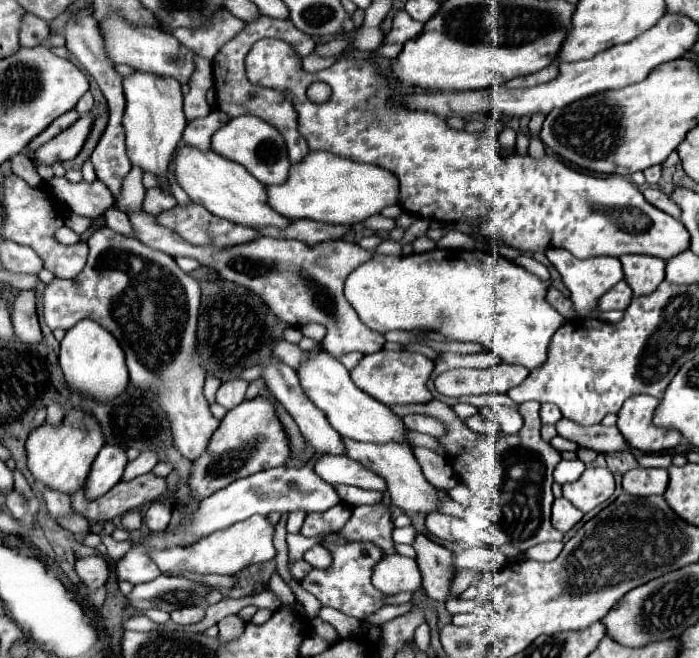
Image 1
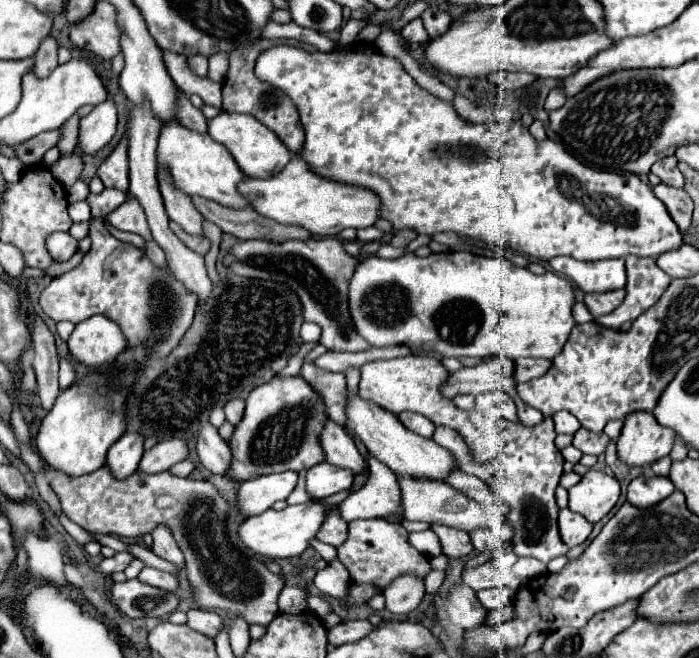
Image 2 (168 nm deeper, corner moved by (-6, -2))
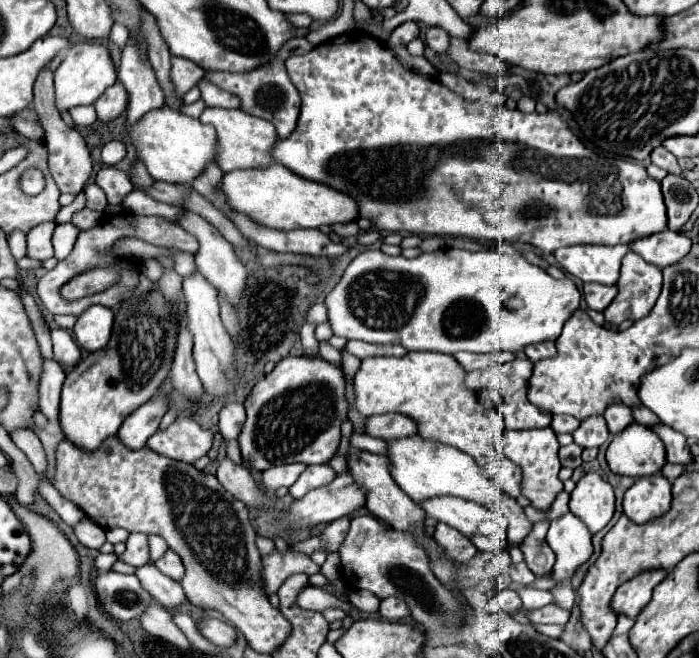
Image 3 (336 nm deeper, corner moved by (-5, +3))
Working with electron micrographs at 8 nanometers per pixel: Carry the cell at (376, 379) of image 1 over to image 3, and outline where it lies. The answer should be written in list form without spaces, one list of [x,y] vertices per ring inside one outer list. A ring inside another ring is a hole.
[[[417,351],[405,357],[369,357],[361,361],[361,369],[355,375],[355,405],[365,417],[391,411],[409,415],[417,421],[419,435],[453,445],[471,455],[475,463],[485,469],[485,477],[495,481],[511,497],[519,497],[521,471],[517,471],[515,463],[505,459],[495,441],[505,429],[503,415],[497,409],[487,413],[477,393],[463,387],[463,377],[465,369],[451,355]]]

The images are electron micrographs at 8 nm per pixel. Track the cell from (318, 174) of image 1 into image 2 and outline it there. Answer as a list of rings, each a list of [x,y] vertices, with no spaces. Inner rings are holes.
[[[292,158],[286,168],[268,178],[268,180],[254,180],[246,178],[238,184],[240,194],[248,200],[252,210],[256,210],[260,216],[270,218],[278,224],[286,226],[300,226],[306,228],[312,236],[334,236],[344,228],[366,228],[372,226],[378,218],[380,200],[374,192],[362,190],[358,186],[348,186],[340,182],[326,180],[318,174],[314,174],[306,162]]]

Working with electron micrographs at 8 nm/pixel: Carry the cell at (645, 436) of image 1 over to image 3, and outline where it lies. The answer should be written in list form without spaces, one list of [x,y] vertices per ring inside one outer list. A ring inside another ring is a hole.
[[[633,421],[609,443],[607,463],[619,475],[653,475],[665,465],[665,445],[651,427]]]

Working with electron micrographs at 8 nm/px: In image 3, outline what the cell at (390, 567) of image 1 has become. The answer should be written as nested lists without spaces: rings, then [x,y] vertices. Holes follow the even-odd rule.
[[[387,597],[381,601],[379,615],[389,621],[401,621],[403,617],[409,615],[409,605],[401,597]]]

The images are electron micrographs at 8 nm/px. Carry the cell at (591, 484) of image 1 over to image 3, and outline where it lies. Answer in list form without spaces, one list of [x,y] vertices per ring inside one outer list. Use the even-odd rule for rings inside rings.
[[[587,473],[577,481],[571,493],[569,509],[589,527],[591,533],[597,533],[613,517],[615,511],[613,487],[599,473]]]

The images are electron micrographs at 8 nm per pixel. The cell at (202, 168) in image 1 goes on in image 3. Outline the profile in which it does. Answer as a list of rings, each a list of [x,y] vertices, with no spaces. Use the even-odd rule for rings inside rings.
[[[161,107],[137,127],[127,127],[127,133],[139,151],[141,159],[147,165],[147,171],[153,175],[157,181],[167,181],[167,183],[181,183],[181,185],[191,185],[211,163],[217,163],[217,135],[215,129],[209,125],[203,125],[199,119],[193,119],[185,113],[173,111],[169,107]]]

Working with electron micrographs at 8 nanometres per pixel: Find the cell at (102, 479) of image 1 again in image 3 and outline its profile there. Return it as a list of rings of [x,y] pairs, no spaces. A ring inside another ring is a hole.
[[[149,399],[123,421],[123,427],[117,433],[119,441],[131,451],[143,449],[147,439],[157,431],[159,421],[165,413],[165,399]]]

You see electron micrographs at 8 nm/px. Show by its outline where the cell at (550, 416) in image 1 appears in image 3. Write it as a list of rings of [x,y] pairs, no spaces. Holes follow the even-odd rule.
[[[553,415],[553,431],[555,433],[573,433],[577,427],[579,427],[579,419],[571,417],[571,415]]]

